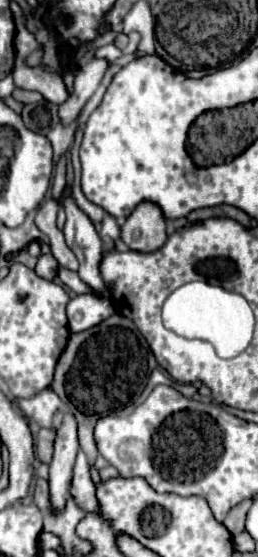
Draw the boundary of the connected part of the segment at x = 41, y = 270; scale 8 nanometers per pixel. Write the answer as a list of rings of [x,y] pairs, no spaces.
[[[41,254],[39,260],[37,260],[37,266],[35,266],[35,272],[37,276],[45,278],[45,280],[53,280],[57,276],[57,260],[53,258],[53,254]]]

